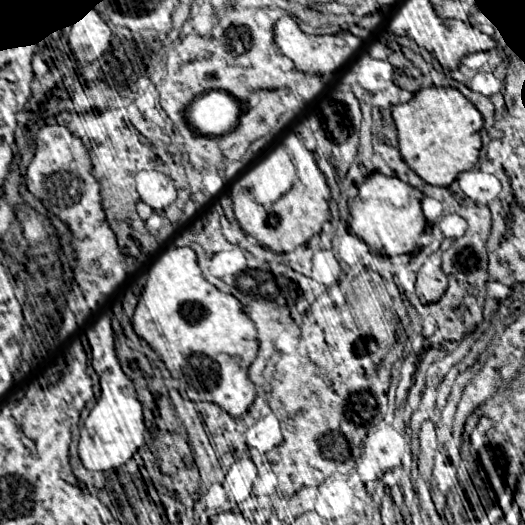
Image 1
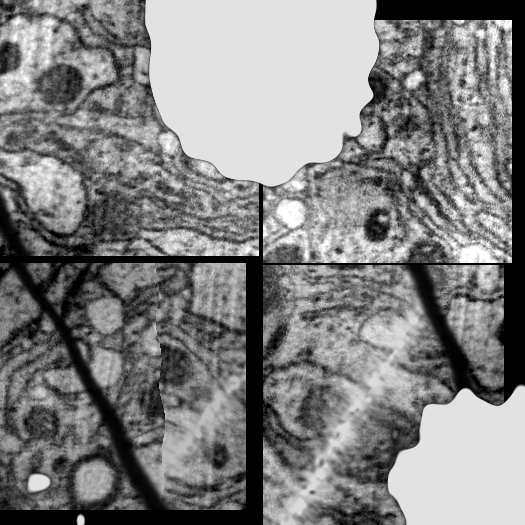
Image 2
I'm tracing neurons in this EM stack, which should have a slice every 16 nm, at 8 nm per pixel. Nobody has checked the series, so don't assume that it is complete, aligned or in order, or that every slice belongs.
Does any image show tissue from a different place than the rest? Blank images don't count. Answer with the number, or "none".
none

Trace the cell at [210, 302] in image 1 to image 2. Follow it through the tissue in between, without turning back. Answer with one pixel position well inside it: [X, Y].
[32, 64]

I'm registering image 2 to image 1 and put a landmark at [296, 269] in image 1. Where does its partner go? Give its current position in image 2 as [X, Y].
[274, 239]

